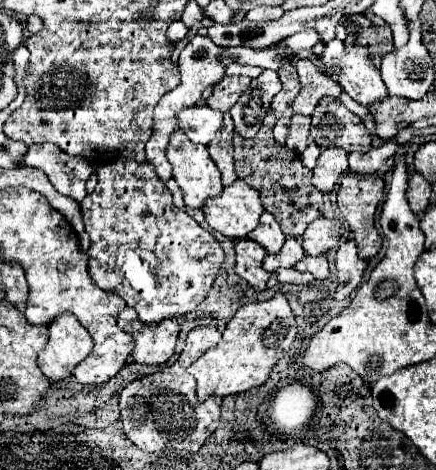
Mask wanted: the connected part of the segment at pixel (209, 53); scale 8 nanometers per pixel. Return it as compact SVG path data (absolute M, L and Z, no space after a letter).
M194 35L188 45L182 49L180 53L180 61L178 61L178 67L180 67L180 75L182 75L182 83L170 91L166 97L160 99L160 103L156 105L154 109L154 135L150 139L150 143L146 143L146 159L148 163L152 163L156 167L156 175L162 179L162 181L168 181L172 175L172 169L170 169L170 163L164 155L166 151L166 141L168 141L168 135L176 129L176 113L182 111L184 107L194 107L200 99L202 99L202 91L210 85L216 85L222 81L224 77L224 71L226 67L220 63L220 55L222 55L222 47L218 47L216 43L212 43L210 37L204 37L204 35Z

